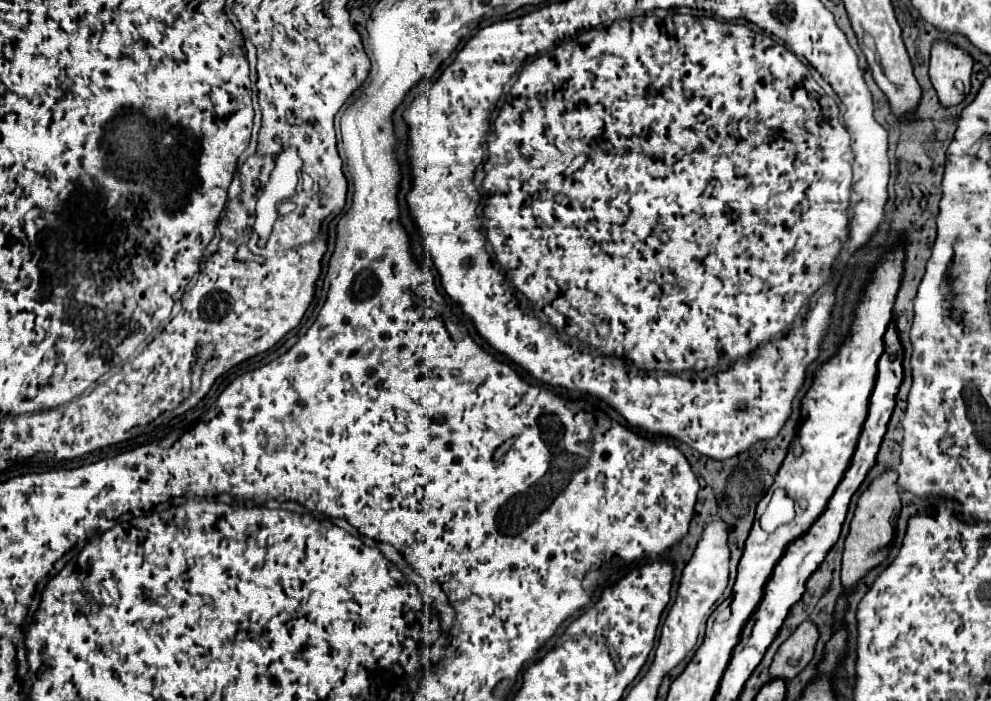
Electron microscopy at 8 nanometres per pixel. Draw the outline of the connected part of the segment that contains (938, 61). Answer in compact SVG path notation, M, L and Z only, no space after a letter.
M941 41L933 43L929 77L937 91L939 103L943 107L953 107L963 101L963 95L959 95L953 87L955 81L963 81L965 93L969 93L971 67L973 67L973 59L963 49L953 47L951 43L941 43Z

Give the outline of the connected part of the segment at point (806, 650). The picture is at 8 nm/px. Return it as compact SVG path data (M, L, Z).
M809 619L805 623L801 623L791 633L791 637L779 647L779 651L771 663L771 669L769 669L771 677L793 679L795 675L799 675L811 661L817 639L819 639L817 625Z

